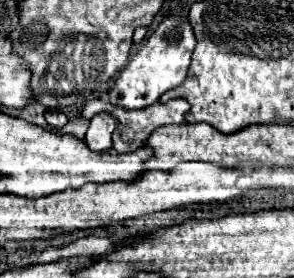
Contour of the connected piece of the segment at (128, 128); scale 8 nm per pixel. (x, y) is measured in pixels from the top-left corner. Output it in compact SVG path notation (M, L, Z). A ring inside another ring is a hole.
M174 98L174 100L172 100L172 108L170 108L168 104L158 102L158 104L150 106L150 108L144 108L142 112L126 112L126 108L114 108L108 100L92 100L88 102L81 111L81 116L90 120L92 116L100 112L112 114L112 116L118 120L118 126L116 126L114 136L112 136L112 140L114 140L114 150L122 154L122 152L134 152L134 150L138 150L138 148L142 146L142 142L144 142L144 140L152 134L152 130L158 128L158 126L164 126L164 124L184 124L184 114L188 112L188 108L190 108L190 104L188 104L186 100L182 100L182 98Z

